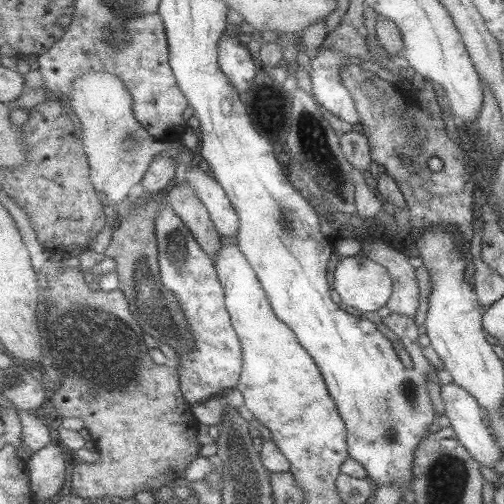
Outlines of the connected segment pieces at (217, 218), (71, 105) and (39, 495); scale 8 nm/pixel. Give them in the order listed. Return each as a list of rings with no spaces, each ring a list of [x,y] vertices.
[[[198,168],[187,170],[187,180],[207,205],[220,234],[224,238],[230,238],[232,244],[238,244],[241,217],[220,181],[211,172],[205,173]]]
[[[90,72],[74,82],[72,98],[65,101],[73,117],[82,126],[88,152],[92,183],[106,196],[106,202],[119,204],[133,196],[141,186],[155,156],[172,147],[172,143],[153,137],[141,127],[133,112],[133,97],[124,80],[109,72]]]
[[[50,442],[45,448],[32,453],[27,461],[31,473],[34,501],[56,500],[67,478],[67,458],[59,442]]]

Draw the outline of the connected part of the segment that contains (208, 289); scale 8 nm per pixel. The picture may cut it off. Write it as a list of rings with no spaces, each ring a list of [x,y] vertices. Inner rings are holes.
[[[170,206],[160,209],[157,236],[162,280],[176,294],[196,340],[194,353],[177,352],[182,365],[180,387],[189,405],[203,404],[218,393],[237,388],[244,371],[244,348],[226,307],[226,292],[213,258]]]

